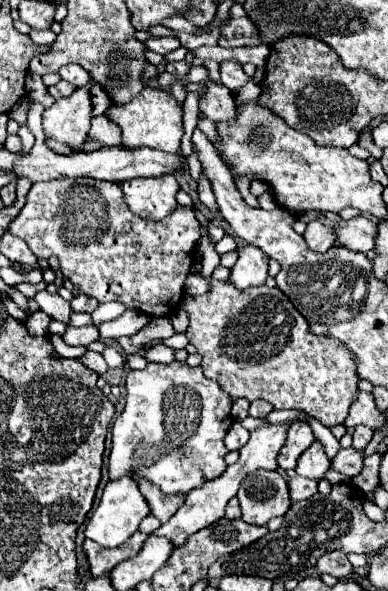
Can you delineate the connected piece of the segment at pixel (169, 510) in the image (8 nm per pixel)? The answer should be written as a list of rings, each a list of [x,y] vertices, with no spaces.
[[[136,473],[132,477],[138,481],[142,495],[150,503],[150,513],[154,517],[158,517],[162,523],[166,523],[182,507],[184,495],[164,495],[152,481],[148,481],[144,477],[138,477]]]

